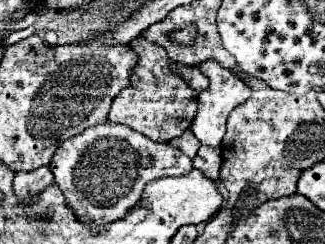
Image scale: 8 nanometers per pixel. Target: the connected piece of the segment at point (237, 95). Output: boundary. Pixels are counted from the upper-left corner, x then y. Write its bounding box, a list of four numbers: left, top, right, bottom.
[190,60,250,148]

